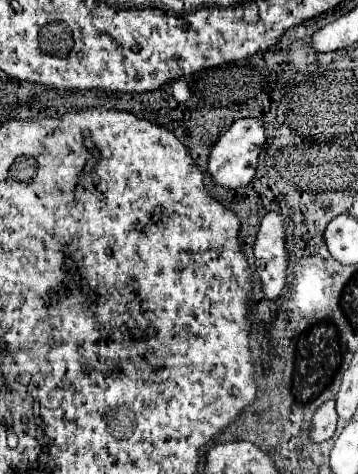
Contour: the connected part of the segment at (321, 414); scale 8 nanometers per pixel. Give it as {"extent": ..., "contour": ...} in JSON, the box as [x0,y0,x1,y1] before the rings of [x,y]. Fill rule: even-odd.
{"extent":[310,400,338,442],"contour":[[[328,400],[316,410],[316,414],[312,418],[310,438],[314,442],[326,442],[328,438],[332,438],[332,434],[336,430],[336,422],[338,422],[338,416],[334,410],[334,400]]]}

